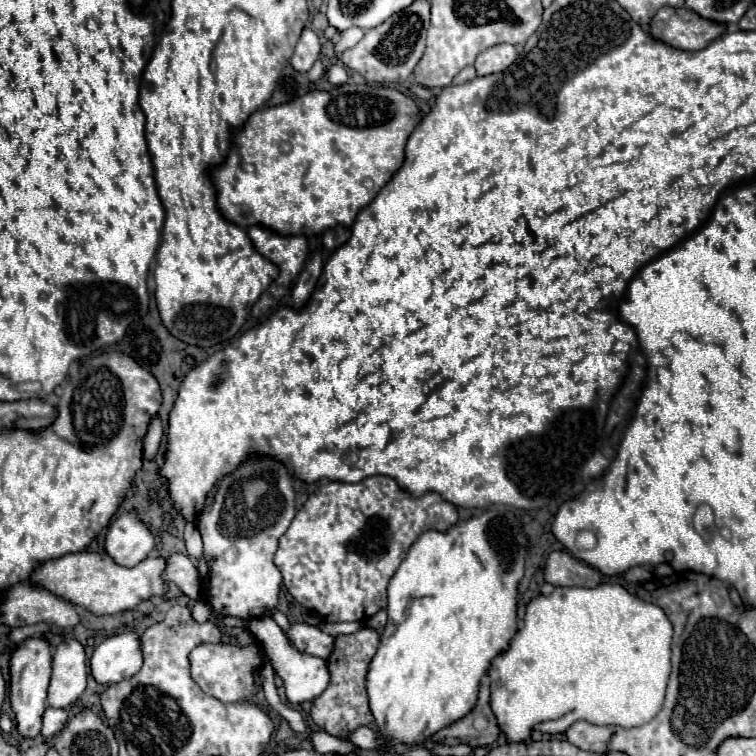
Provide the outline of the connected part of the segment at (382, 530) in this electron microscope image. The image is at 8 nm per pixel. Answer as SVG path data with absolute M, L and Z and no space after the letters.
M369 476L357 484L327 482L319 486L303 508L295 514L289 530L281 536L275 554L275 566L283 574L289 594L323 622L353 622L375 616L387 604L387 582L401 566L411 544L427 530L447 530L457 522L457 508L441 494L429 492L421 498L409 498L389 476Z

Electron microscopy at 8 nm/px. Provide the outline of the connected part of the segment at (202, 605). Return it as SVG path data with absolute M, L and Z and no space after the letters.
M199 600L191 609L191 614L195 621L203 623L209 621L214 612L209 603L203 600Z

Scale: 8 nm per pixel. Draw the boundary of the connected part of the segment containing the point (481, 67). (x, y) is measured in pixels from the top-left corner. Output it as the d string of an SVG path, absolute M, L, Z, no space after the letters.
M497 44L497 46L491 46L479 54L479 58L475 60L475 70L477 70L477 76L489 76L495 72L503 72L515 60L517 60L515 46Z

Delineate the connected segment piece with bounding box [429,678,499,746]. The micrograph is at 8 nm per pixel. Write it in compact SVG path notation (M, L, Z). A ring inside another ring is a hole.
M483 678L479 686L479 700L475 708L461 720L435 732L429 740L433 744L449 746L449 738L455 738L469 746L489 746L497 740L497 736L499 736L499 726L489 706L489 684L487 684L487 678Z

